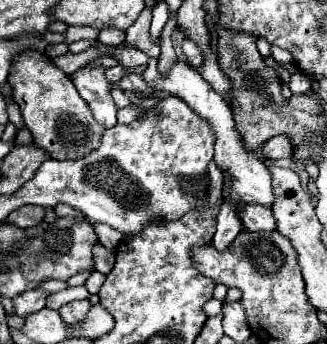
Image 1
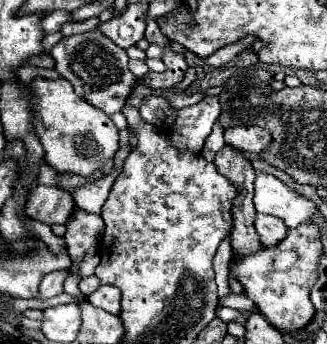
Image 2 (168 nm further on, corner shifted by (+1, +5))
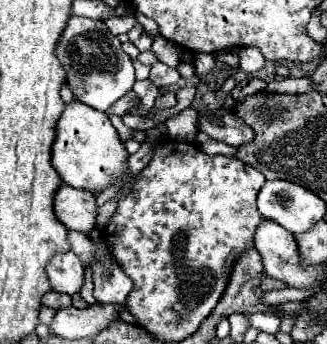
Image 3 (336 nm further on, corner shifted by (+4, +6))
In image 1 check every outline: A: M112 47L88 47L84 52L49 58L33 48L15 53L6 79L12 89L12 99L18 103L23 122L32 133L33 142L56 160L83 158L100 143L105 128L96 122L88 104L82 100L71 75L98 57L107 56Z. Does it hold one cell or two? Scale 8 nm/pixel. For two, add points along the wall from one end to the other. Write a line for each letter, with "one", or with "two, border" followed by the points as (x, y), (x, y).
A: two, border (51, 59), (60, 67), (70, 77)

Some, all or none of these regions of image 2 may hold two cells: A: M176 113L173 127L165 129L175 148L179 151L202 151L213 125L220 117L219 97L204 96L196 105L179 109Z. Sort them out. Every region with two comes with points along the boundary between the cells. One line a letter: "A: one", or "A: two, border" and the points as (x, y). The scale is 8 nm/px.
A: one

